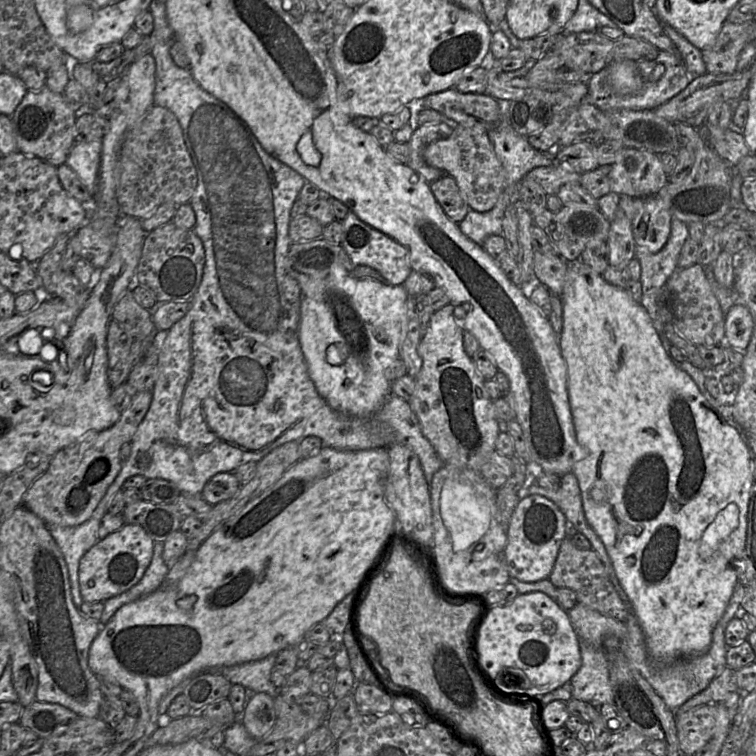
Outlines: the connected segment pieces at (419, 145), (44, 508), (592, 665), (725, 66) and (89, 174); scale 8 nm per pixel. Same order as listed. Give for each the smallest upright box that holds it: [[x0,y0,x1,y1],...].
[[409,123,455,183],[22,391,152,527],[570,640,614,707],[702,19,755,74],[64,140,102,196]]

